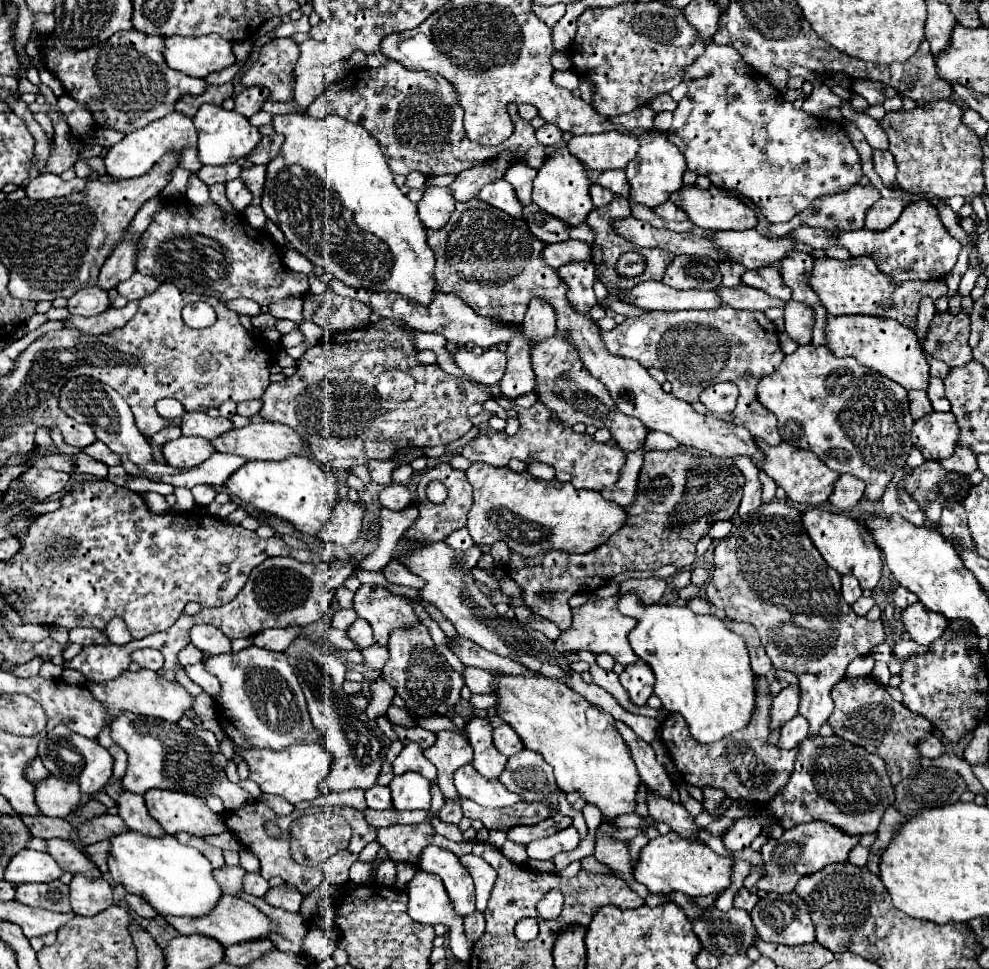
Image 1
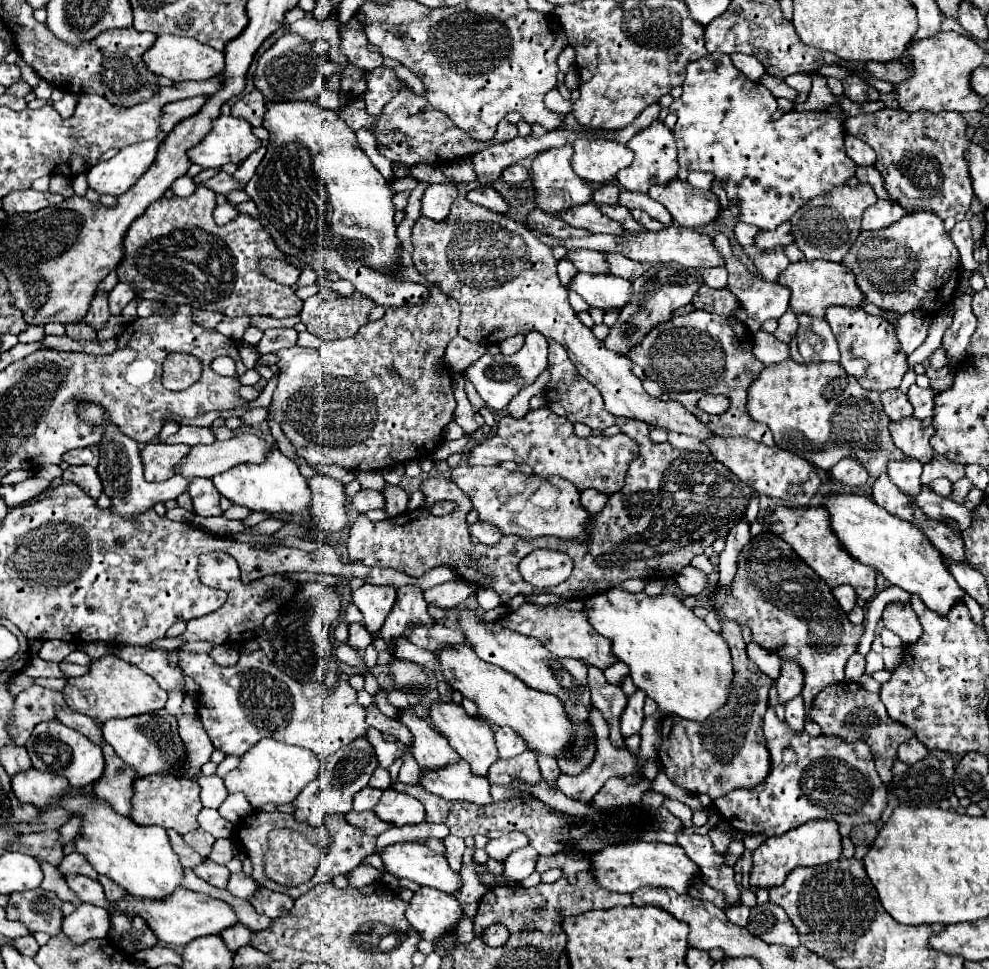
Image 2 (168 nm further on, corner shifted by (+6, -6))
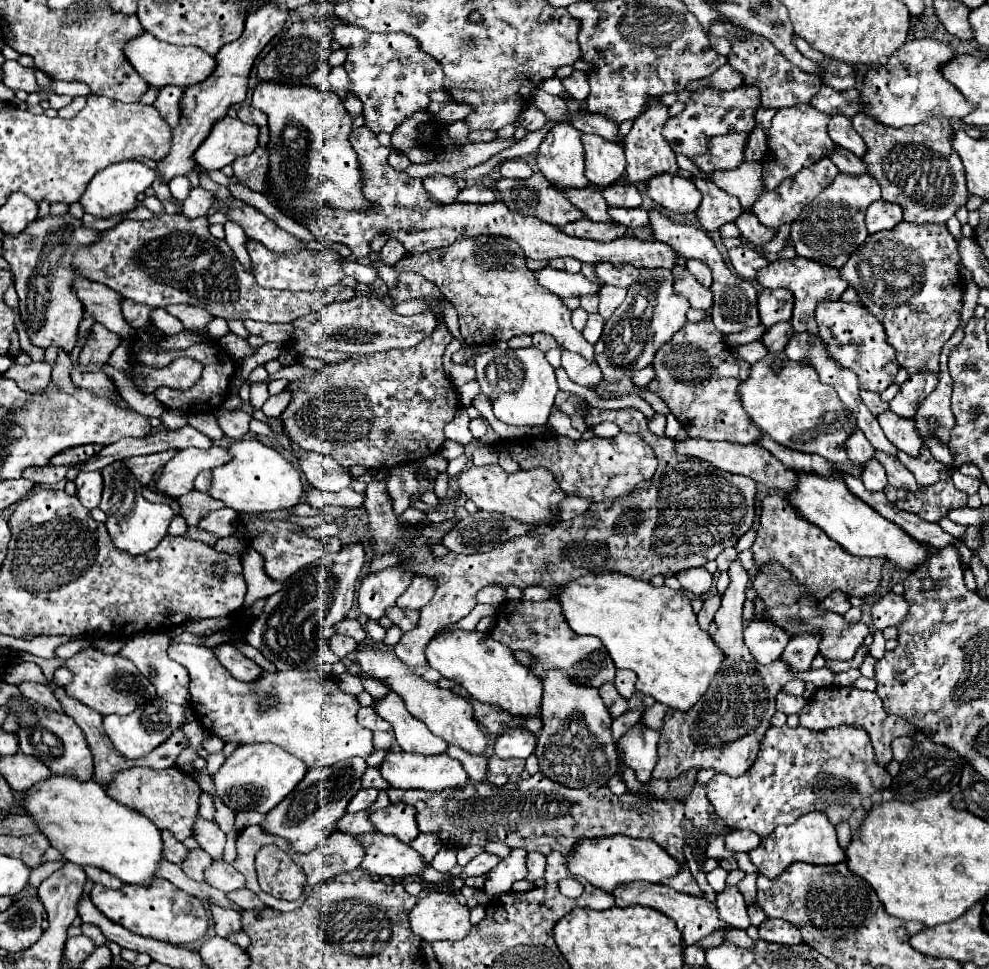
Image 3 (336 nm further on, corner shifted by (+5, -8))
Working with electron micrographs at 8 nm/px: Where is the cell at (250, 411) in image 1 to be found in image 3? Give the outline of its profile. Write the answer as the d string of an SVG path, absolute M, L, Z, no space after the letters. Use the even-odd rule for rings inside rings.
M285 389L285 391L281 391L279 395L269 397L269 399L265 401L265 405L261 407L261 411L263 411L267 417L277 419L277 417L281 415L283 407L287 407L287 403L289 403L289 393L287 393L287 389Z

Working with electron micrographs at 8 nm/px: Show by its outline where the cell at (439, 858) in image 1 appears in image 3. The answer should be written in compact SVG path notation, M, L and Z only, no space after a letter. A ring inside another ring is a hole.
M375 831L359 835L359 839L367 849L361 861L361 869L365 869L367 873L375 873L379 877L405 879L419 877L425 869L431 867L423 863L423 859L419 859L419 853L415 849L401 843L393 835L383 835Z

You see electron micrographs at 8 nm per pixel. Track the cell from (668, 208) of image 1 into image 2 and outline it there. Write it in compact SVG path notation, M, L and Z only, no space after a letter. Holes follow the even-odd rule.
M632 209L630 211L630 215L642 225L642 227L646 227L646 229L650 229L650 231L658 231L658 229L664 229L664 225L658 225L658 221L654 221L648 213L642 213L642 211L638 211L638 209Z

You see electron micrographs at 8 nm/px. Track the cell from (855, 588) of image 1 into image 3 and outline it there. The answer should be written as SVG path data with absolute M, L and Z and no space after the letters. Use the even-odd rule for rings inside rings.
M833 591L831 595L827 595L827 599L823 599L821 609L845 615L851 609L851 603L849 603L849 597L843 591Z

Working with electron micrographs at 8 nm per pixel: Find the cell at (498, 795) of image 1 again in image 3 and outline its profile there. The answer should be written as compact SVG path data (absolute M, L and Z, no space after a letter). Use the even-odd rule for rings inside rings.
M391 751L383 765L379 767L381 769L381 775L383 779L389 781L391 787L397 787L397 789L423 789L423 791L443 791L443 789L459 789L459 787L465 787L467 781L469 781L469 775L467 771L463 769L461 761L457 759L451 759L447 753L443 755L429 755L429 757L423 757L423 755L415 755L415 753L405 753L405 751Z

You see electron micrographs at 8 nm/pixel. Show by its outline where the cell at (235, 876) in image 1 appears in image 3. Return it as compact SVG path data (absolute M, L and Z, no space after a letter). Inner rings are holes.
M195 849L189 851L187 859L183 861L181 869L195 881L205 881L205 869L213 863L213 859L209 857L209 853L205 853L203 849Z

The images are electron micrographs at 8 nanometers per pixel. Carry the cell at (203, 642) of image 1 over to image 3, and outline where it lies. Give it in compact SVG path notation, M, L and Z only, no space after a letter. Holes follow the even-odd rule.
M229 643L217 645L217 647L213 649L213 653L215 653L217 661L219 661L235 679L239 679L239 681L255 681L255 679L259 677L259 673L261 673L261 667L259 667L255 661L247 659L245 655L241 655L241 653L239 653L233 645L229 645Z

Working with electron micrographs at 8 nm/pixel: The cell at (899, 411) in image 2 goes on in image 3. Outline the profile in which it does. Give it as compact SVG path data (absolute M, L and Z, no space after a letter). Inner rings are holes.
M861 391L861 399L867 405L867 409L873 415L881 415L881 411L889 411L889 403L881 399L879 393L869 393L869 391Z

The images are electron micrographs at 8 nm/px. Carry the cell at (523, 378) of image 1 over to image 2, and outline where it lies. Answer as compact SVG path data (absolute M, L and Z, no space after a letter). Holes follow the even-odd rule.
M514 335L514 337L510 337L510 339L506 339L506 341L500 343L500 351L504 355L512 355L512 353L520 351L522 345L524 345L524 335Z

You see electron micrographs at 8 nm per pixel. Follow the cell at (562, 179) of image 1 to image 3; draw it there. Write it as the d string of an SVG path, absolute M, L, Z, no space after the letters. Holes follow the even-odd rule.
M569 123L555 125L537 151L537 167L543 177L561 193L589 187L583 175L581 133Z

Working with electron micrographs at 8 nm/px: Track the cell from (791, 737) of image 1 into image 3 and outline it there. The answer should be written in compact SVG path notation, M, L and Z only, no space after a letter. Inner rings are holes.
M779 693L777 695L777 711L785 713L785 715L797 715L803 707L803 703L807 703L805 697L795 697L795 695L785 695L785 693Z

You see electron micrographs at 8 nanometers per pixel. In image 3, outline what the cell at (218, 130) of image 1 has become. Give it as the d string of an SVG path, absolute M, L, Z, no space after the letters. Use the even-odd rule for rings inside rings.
M223 117L215 123L215 129L211 129L193 159L205 171L223 169L237 157L253 153L257 147L257 135L259 129L255 125L247 125L233 117Z

